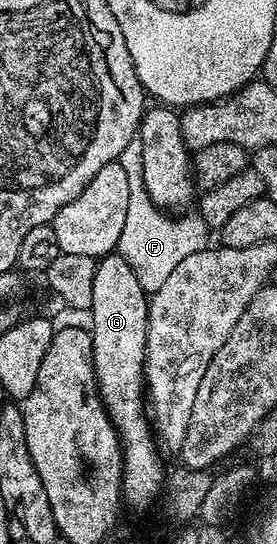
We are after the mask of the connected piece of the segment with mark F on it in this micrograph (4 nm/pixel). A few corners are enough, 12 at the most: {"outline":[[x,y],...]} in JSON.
{"outline":[[134,198],[118,254],[146,293],[209,247],[201,216]]}

